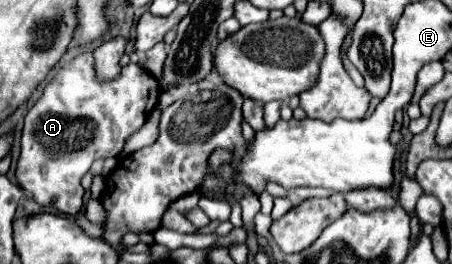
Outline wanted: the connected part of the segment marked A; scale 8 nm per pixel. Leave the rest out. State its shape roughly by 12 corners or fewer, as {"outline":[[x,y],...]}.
{"outline":[[78,55],[26,113],[16,177],[74,217],[82,177],[160,103],[126,65],[94,83]]}

